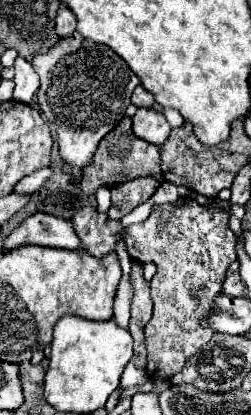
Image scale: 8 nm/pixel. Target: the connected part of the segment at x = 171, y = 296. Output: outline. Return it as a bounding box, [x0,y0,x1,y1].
[125,198,235,380]

